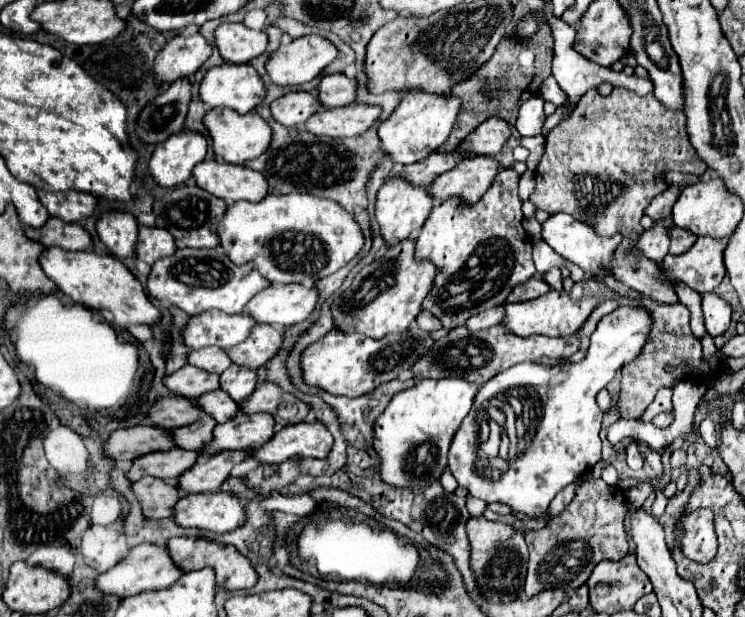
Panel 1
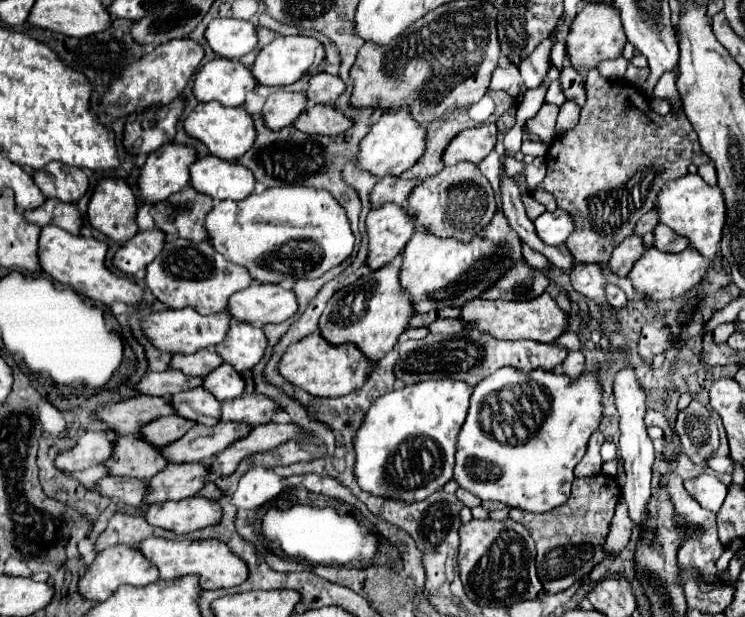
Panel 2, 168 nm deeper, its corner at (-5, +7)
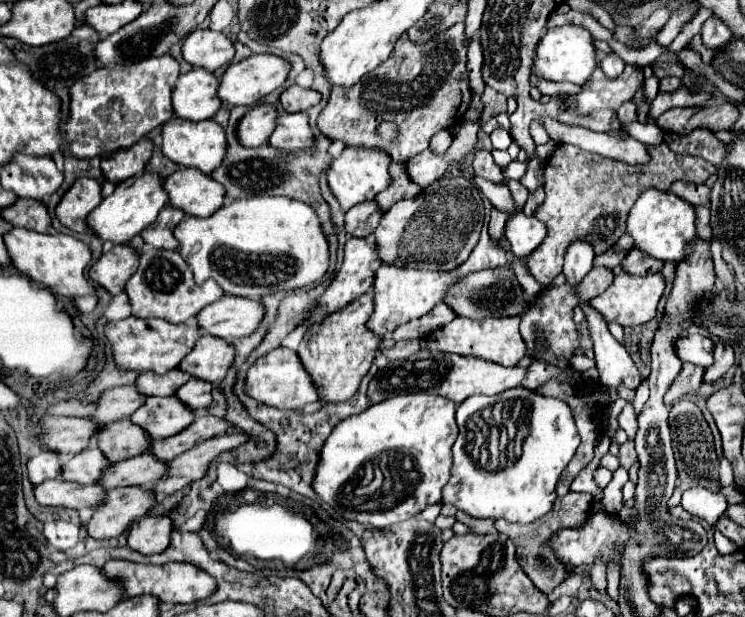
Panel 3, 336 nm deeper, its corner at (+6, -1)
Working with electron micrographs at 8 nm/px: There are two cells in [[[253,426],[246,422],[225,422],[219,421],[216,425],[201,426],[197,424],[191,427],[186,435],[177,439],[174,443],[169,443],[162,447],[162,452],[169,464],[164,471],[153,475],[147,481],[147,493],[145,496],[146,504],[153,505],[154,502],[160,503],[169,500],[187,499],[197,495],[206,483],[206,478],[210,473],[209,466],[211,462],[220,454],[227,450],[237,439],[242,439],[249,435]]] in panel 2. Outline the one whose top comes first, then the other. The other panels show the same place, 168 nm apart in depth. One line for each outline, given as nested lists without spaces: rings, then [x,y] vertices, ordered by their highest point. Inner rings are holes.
[[[219,421],[216,425],[191,427],[186,435],[162,447],[162,452],[169,463],[211,462],[227,450],[237,439],[249,435],[253,426],[246,422]]]
[[[204,462],[169,463],[164,471],[147,481],[146,504],[151,506],[154,502],[178,501],[197,495],[206,483],[209,466]]]

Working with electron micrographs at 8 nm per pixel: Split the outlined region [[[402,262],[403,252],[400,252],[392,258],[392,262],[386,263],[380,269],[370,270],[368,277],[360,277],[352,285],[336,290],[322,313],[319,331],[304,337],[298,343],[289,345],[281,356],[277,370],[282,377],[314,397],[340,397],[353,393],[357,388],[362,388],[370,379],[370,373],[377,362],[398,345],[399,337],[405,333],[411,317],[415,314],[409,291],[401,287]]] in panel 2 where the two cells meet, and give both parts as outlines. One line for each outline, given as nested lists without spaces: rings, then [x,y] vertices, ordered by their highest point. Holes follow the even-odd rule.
[[[403,252],[392,258],[380,269],[370,270],[368,277],[360,277],[352,285],[336,290],[322,313],[319,331],[330,343],[355,343],[364,356],[378,362],[398,345],[399,337],[409,327],[414,316],[409,291],[401,287],[400,270]]]
[[[315,331],[298,343],[289,345],[279,362],[277,370],[282,377],[314,397],[340,397],[353,393],[368,382],[377,364],[364,356],[355,343],[330,343],[322,337],[321,331]]]

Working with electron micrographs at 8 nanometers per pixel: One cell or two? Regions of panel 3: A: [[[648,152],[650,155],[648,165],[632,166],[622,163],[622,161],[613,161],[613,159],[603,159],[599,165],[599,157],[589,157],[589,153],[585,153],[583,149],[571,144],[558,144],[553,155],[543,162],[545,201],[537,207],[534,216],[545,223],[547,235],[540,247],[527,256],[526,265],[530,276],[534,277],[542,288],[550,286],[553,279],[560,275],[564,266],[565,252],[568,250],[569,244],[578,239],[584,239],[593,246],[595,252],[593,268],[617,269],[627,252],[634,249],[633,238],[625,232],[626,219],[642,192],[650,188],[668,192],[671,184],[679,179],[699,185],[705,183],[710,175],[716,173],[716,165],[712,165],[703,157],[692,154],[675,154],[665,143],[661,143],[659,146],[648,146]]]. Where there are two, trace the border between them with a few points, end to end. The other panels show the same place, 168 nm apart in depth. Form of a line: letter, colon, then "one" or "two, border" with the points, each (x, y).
A: two, border (625, 234), (606, 250), (595, 254)

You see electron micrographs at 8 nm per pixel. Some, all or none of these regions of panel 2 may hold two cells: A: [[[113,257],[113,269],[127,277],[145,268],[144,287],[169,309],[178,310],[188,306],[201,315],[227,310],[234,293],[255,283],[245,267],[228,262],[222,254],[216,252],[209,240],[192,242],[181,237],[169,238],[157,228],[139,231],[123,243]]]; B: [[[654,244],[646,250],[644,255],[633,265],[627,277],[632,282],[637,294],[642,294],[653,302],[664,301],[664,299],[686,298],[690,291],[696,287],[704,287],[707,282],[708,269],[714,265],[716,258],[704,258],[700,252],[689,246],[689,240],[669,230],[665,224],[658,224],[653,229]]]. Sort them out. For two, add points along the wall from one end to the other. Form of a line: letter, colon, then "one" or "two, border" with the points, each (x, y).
A: two, border (168, 237), (163, 248), (146, 268)
B: two, border (653, 246), (664, 252), (679, 252), (688, 246)

